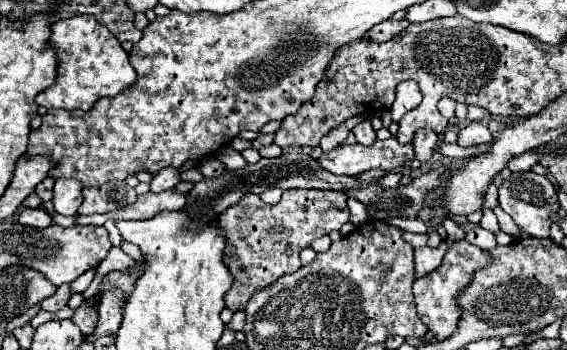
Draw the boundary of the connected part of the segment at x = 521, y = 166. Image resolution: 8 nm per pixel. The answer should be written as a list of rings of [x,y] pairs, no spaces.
[[[529,151],[529,153],[523,153],[521,157],[513,157],[513,161],[509,161],[509,169],[511,171],[529,171],[531,165],[535,165],[539,159],[537,153]]]

